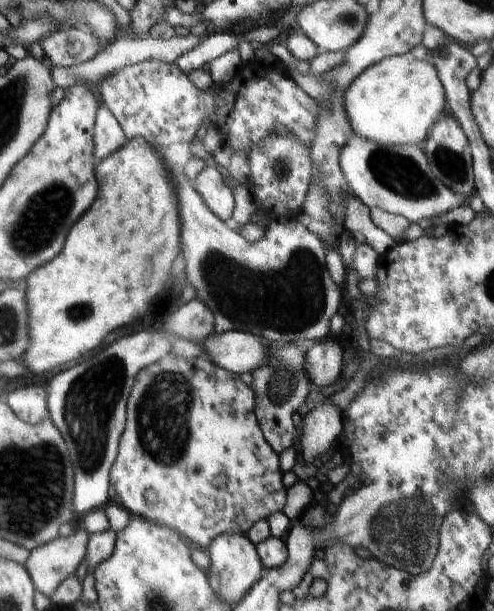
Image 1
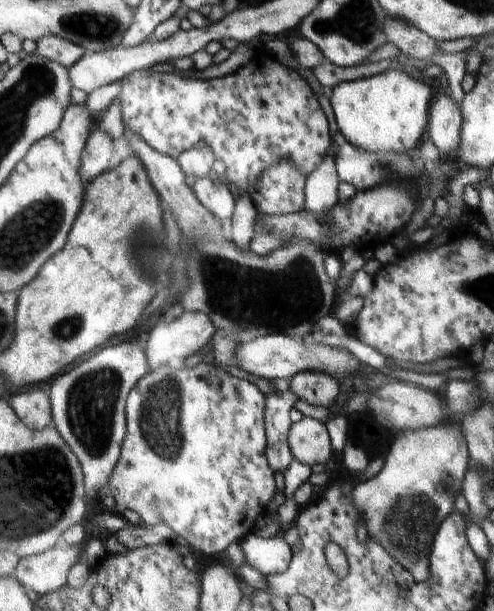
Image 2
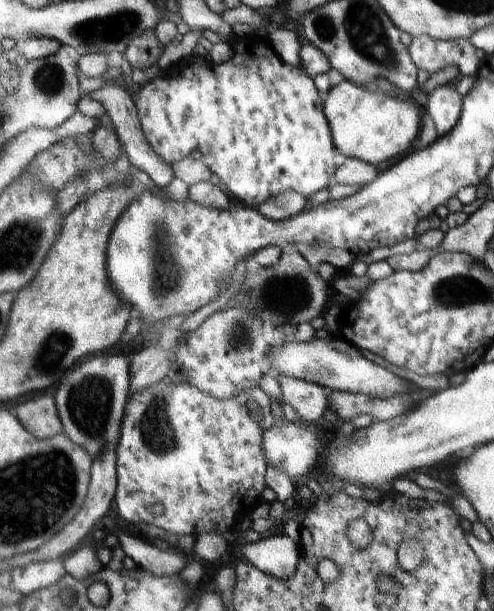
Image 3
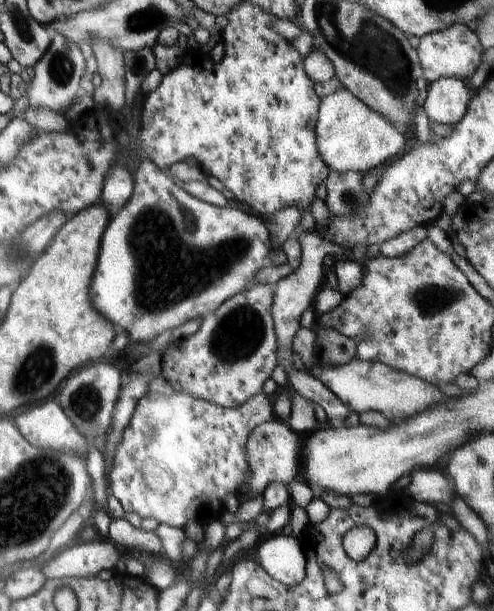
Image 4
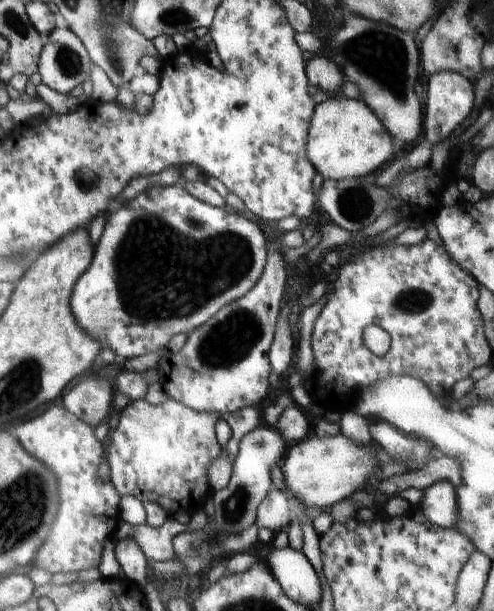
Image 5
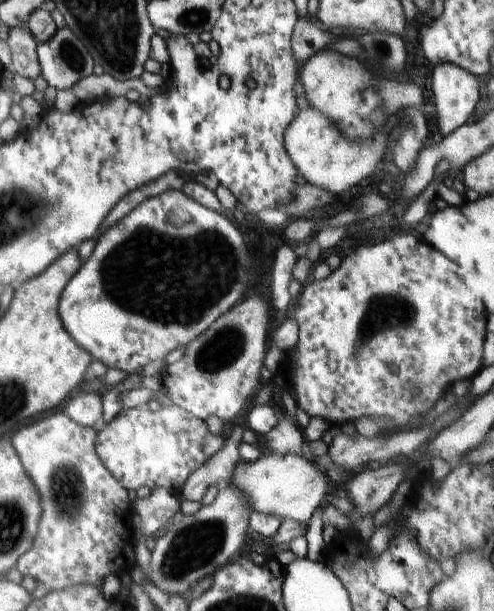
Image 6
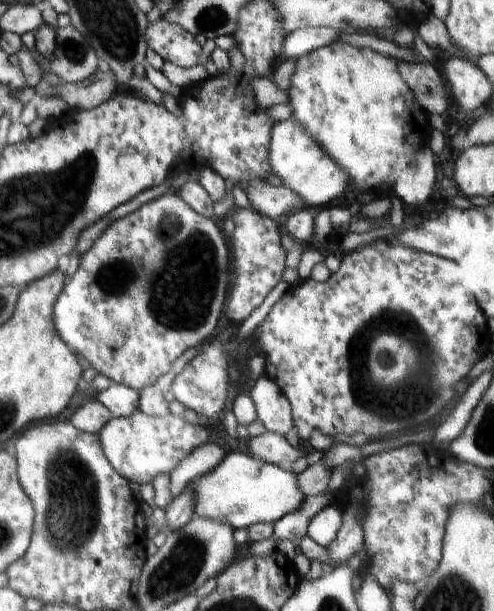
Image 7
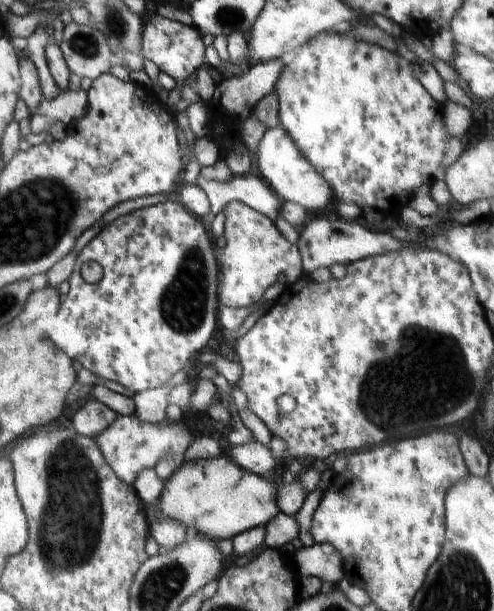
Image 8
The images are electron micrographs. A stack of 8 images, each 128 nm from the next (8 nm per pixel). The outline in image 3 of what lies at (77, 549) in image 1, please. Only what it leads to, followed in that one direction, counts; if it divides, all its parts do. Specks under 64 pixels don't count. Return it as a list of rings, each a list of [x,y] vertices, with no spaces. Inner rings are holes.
[[[62,558],[48,562],[29,563],[25,567],[12,569],[8,584],[23,595],[40,591],[60,580],[66,574]]]

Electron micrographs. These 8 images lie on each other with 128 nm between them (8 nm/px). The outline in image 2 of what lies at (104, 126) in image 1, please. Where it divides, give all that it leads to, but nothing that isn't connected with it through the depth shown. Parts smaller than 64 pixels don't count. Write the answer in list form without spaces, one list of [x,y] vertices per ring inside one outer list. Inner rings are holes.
[[[99,125],[97,127],[87,138],[86,146],[81,154],[80,167],[78,167],[78,174],[84,186],[108,170],[110,158],[114,154],[116,139],[109,137],[104,130],[100,130]]]

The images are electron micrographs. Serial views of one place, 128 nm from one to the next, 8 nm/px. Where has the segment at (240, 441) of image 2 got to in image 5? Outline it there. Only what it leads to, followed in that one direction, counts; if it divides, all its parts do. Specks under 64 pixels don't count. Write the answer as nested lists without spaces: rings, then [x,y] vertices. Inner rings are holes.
[[[145,398],[131,400],[122,410],[119,424],[110,434],[110,442],[105,450],[110,467],[109,481],[119,492],[119,496],[135,496],[142,502],[158,503],[167,512],[168,518],[172,518],[178,512],[185,512],[192,517],[198,510],[203,510],[202,500],[214,494],[207,480],[207,468],[211,467],[222,452],[216,439],[215,424],[218,420],[224,420],[230,426],[231,436],[226,444],[226,452],[231,459],[234,459],[241,438],[262,424],[261,412],[256,409],[256,406],[248,406],[233,413],[199,413],[170,398],[159,405],[152,405]]]

